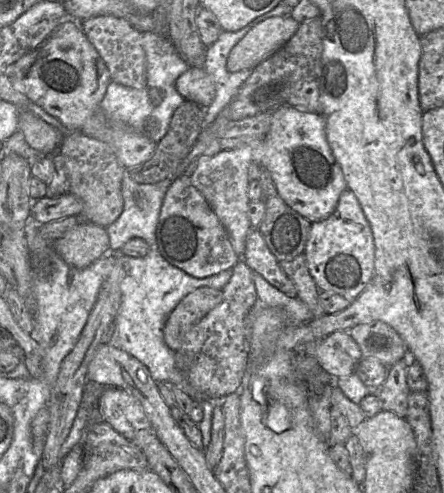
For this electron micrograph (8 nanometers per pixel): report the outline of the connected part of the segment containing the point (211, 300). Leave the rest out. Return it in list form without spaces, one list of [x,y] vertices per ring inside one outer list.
[[[200,287],[187,294],[169,314],[163,328],[164,342],[173,351],[178,350],[186,332],[223,300],[222,289]]]

